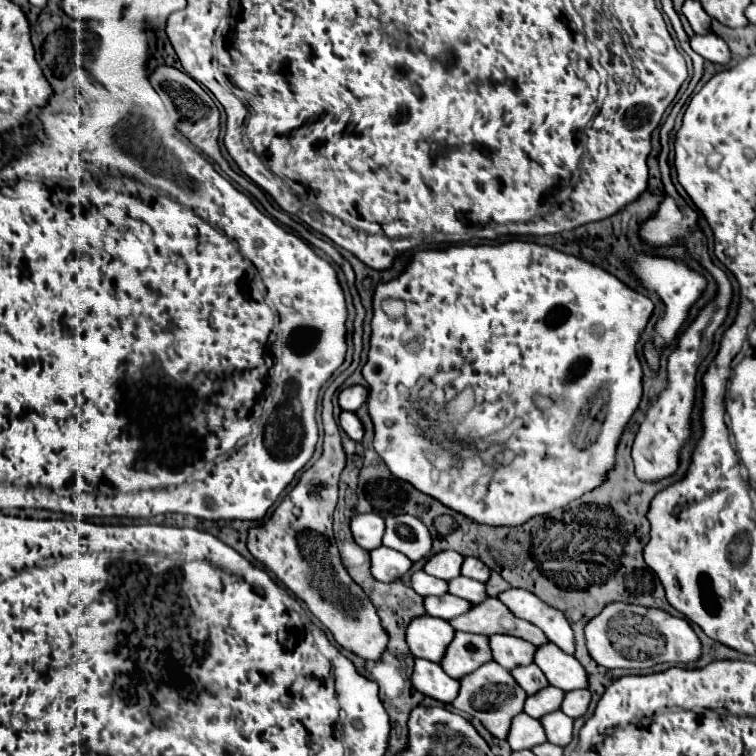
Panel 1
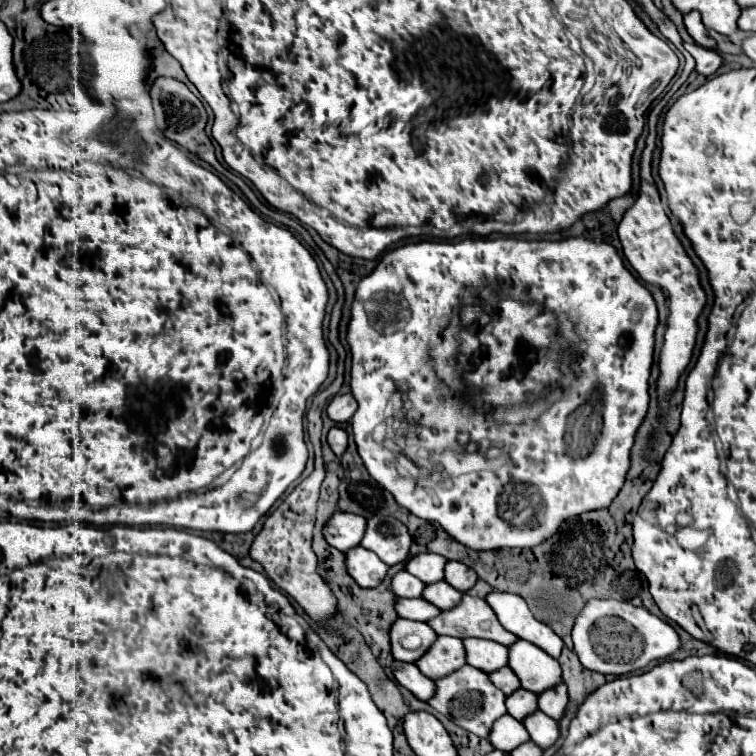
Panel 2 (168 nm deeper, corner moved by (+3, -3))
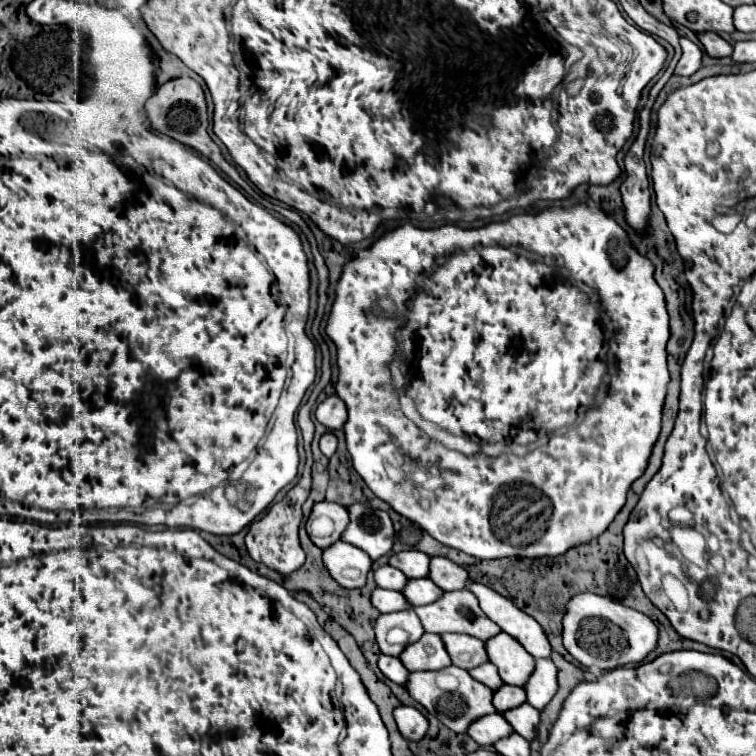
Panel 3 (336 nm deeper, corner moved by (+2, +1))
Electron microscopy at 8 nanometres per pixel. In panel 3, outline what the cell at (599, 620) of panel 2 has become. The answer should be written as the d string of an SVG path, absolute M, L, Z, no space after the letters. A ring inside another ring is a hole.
M579 593L571 597L565 607L567 609L563 617L563 645L585 667L615 669L627 663L639 663L649 651L655 649L655 623L647 615L621 605L611 597Z

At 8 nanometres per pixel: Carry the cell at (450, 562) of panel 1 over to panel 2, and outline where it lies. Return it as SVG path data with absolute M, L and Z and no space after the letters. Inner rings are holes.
M420 553L406 563L406 571L430 585L444 579L446 561L448 561L446 557L438 557L434 553Z

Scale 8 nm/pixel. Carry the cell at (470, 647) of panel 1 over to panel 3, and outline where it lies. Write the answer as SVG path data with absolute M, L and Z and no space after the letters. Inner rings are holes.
M425 633L419 641L407 645L407 649L399 655L399 661L407 671L437 671L451 665L441 637L433 633ZM427 647L431 651L427 651Z

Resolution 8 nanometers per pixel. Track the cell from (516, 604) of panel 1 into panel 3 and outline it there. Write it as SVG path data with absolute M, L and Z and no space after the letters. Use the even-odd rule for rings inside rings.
M469 583L467 589L479 599L483 613L493 623L497 623L501 631L515 637L527 649L527 653L531 653L533 657L551 655L551 645L539 623L531 615L521 611L511 599L499 597L499 593L481 583Z

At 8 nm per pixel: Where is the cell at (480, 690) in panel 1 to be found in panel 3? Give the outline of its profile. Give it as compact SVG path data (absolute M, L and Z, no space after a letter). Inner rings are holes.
M449 665L441 671L419 671L419 673L411 673L407 677L405 689L409 691L409 695L421 703L431 715L435 715L445 727L449 727L455 733L465 733L469 723L477 717L495 713L495 707L491 703L493 691L487 689L485 685L481 685L479 681L475 681L467 671Z

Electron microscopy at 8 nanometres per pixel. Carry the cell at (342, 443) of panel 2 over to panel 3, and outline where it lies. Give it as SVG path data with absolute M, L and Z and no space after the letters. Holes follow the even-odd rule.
M325 433L321 437L321 441L319 441L319 449L321 449L321 453L325 457L331 457L335 453L335 449L337 449L337 437L333 433Z

